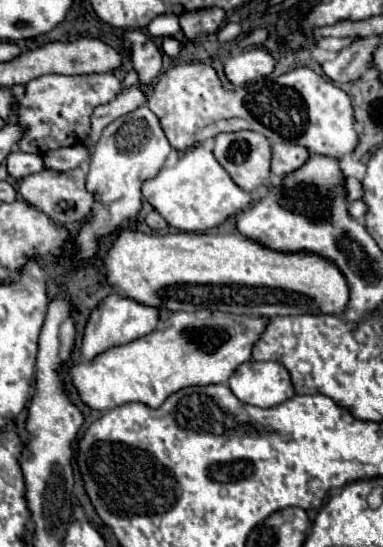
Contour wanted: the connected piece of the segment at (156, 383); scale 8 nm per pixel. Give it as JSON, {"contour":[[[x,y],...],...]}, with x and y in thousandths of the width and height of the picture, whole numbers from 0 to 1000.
{"contour":[[[540,565],[509,569],[509,572],[483,572],[462,569],[431,587],[426,601],[405,601],[399,609],[342,623],[332,631],[290,634],[269,645],[258,645],[238,660],[211,660],[191,664],[180,671],[180,689],[206,718],[206,729],[253,751],[285,751],[300,740],[326,740],[326,737],[373,737],[394,748],[410,748],[446,718],[499,707],[499,704],[561,704],[561,700],[587,700],[603,682],[640,660],[655,656],[655,638],[676,612],[692,601],[697,583],[692,580],[603,580],[593,590],[587,572],[551,572]]]}

